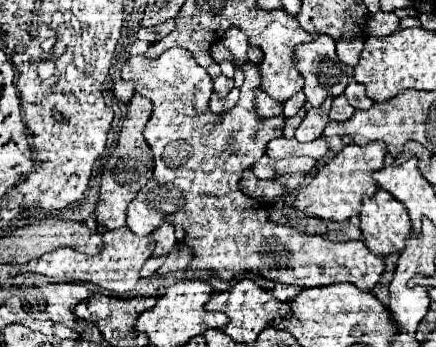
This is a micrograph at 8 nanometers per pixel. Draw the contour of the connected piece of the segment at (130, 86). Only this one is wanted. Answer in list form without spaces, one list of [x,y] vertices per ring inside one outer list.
[[[118,81],[118,83],[114,85],[114,93],[116,93],[116,97],[118,97],[120,101],[128,103],[128,101],[132,99],[132,95],[134,95],[134,83],[132,83],[132,81]]]

